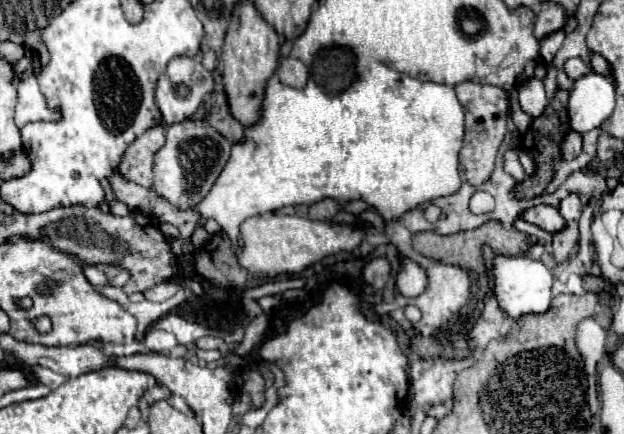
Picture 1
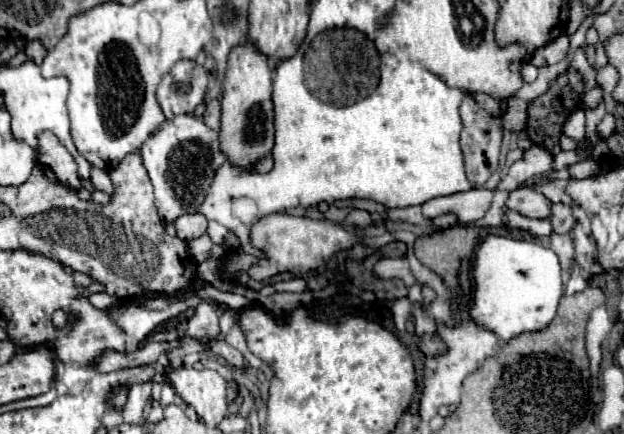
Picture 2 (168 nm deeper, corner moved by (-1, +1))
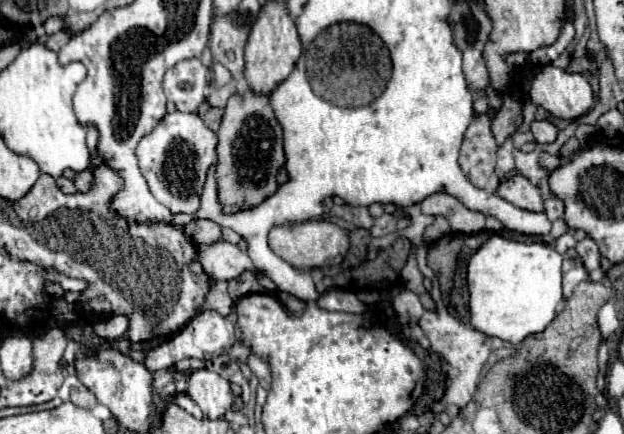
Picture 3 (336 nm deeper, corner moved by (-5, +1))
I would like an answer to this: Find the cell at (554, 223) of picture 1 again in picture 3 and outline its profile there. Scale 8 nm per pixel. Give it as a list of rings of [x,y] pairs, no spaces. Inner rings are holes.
[[[523,175],[503,179],[499,183],[499,187],[495,189],[495,193],[519,209],[543,211],[543,199],[539,195],[539,189],[535,185],[531,185],[531,181]]]

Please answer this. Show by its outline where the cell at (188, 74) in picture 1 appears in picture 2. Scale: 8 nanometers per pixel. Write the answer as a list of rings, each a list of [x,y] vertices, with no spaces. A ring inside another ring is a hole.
[[[181,59],[171,71],[161,79],[157,87],[157,101],[167,119],[175,115],[193,113],[199,103],[203,103],[209,83],[209,73],[195,61]]]

